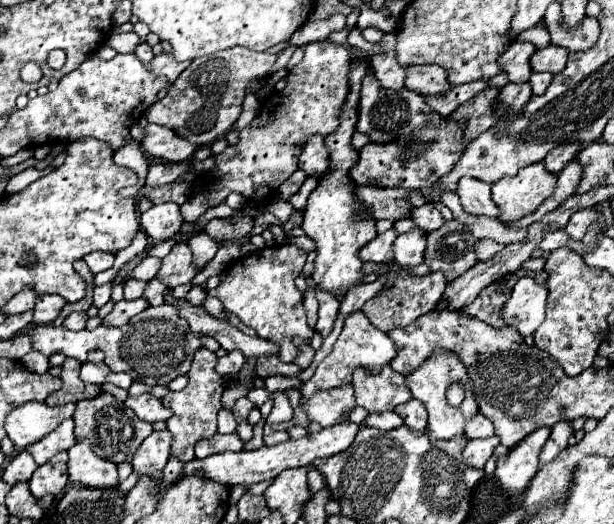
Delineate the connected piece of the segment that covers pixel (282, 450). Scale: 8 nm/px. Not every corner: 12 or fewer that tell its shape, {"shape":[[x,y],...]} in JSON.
{"shape":[[351,421],[297,441],[215,453],[189,461],[221,485],[275,479],[345,451],[359,431]]}

